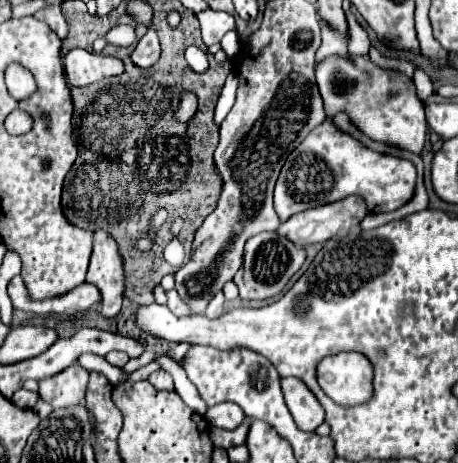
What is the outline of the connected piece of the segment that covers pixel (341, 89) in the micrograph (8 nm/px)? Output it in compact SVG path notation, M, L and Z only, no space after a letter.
M320 21L320 27L322 45L316 53L316 61L320 61L322 57L326 59L316 67L316 83L324 99L326 115L332 117L338 113L346 113L350 123L366 137L398 149L420 153L420 149L424 149L428 127L424 119L424 103L416 95L414 81L396 69L384 69L372 63L370 55L342 57L348 53L348 35L332 29L330 25L326 25L326 21Z

